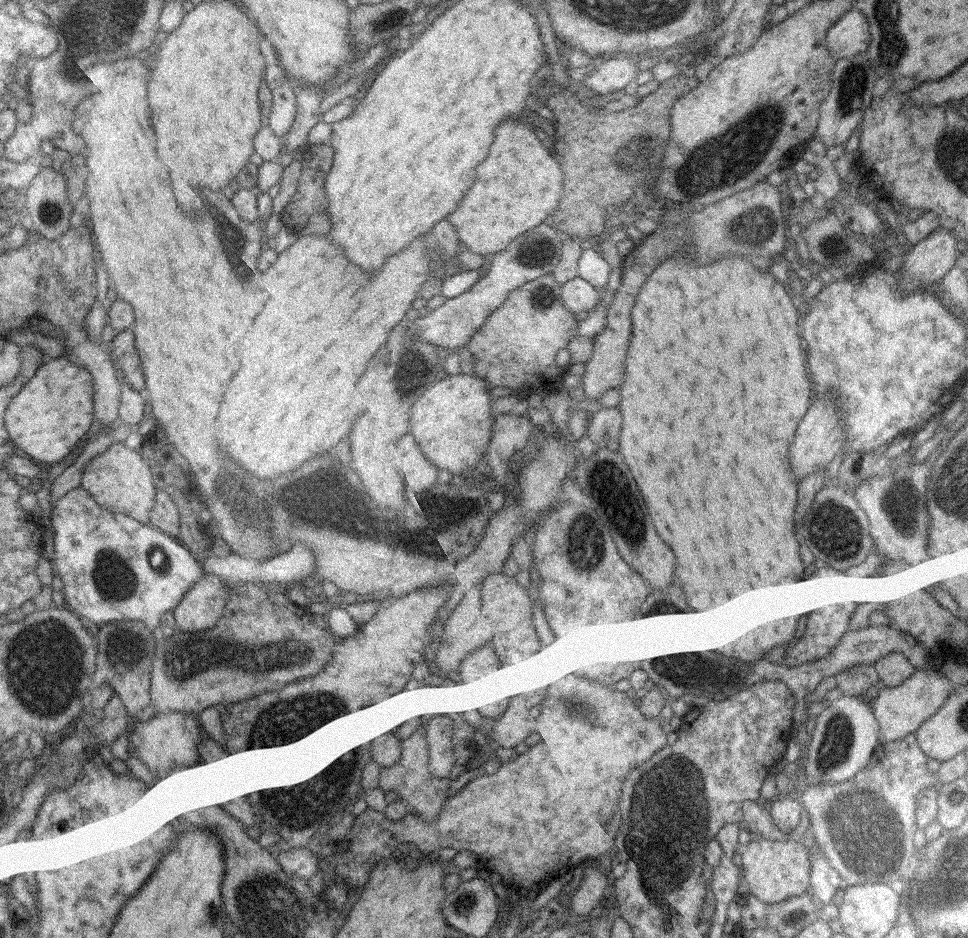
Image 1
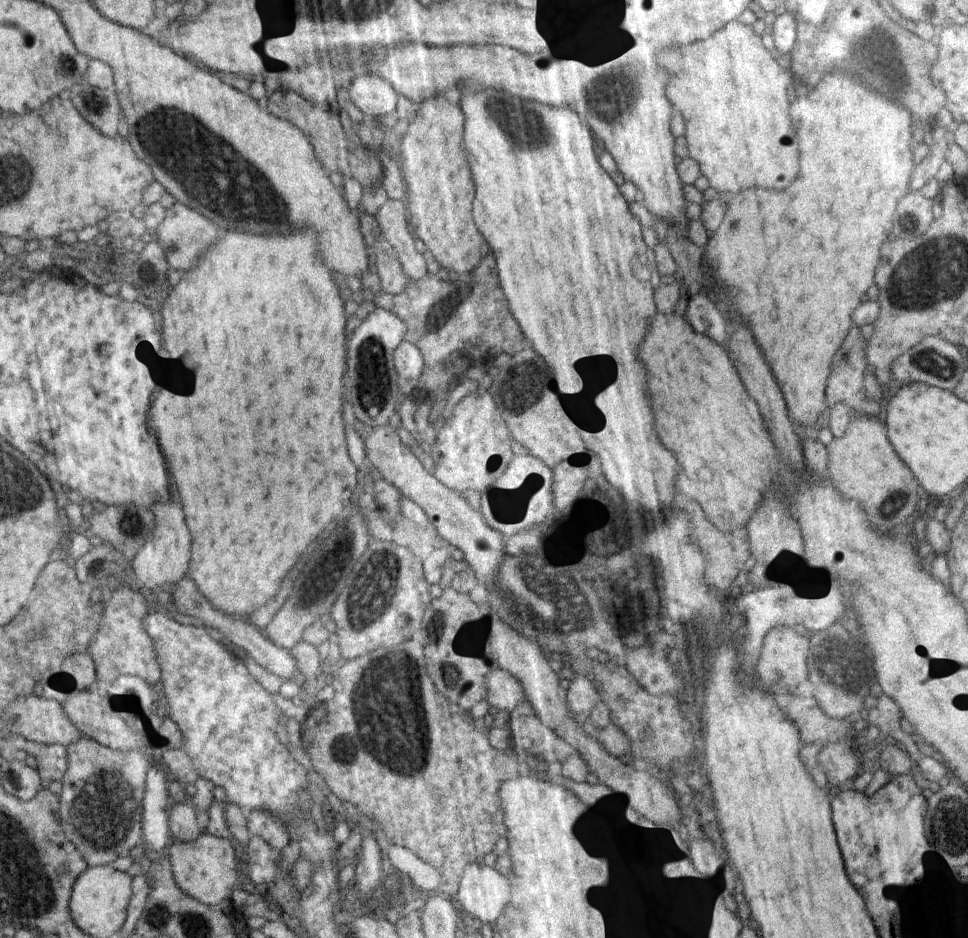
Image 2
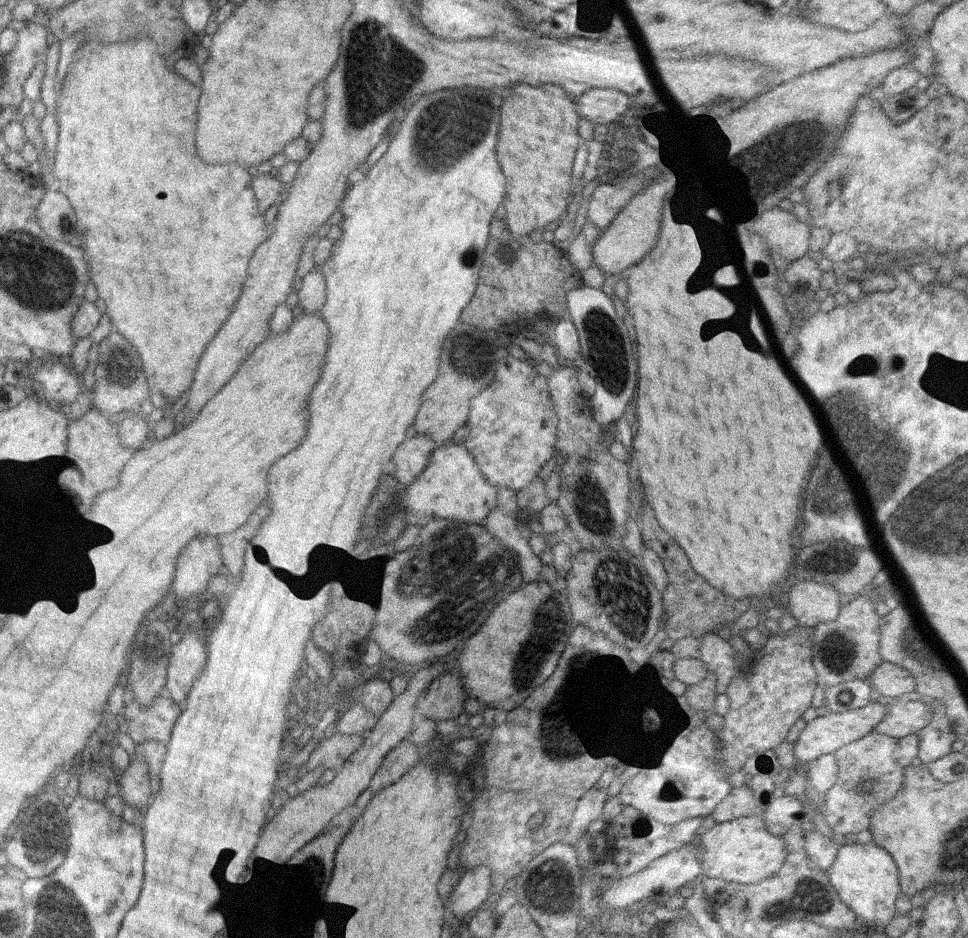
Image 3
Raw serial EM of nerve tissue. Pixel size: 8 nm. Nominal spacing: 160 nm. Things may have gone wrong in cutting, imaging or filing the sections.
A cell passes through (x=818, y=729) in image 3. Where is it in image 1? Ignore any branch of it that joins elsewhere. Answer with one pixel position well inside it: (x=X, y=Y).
(x=899, y=711)

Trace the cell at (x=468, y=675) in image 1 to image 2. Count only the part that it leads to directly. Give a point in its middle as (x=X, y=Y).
(x=503, y=691)

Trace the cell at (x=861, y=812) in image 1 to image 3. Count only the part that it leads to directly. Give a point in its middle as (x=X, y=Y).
(x=869, y=777)

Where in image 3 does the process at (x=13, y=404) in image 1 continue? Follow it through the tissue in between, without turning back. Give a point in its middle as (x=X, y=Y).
(x=16, y=453)

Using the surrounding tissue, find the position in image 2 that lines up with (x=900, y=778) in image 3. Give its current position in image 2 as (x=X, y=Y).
(x=69, y=798)

